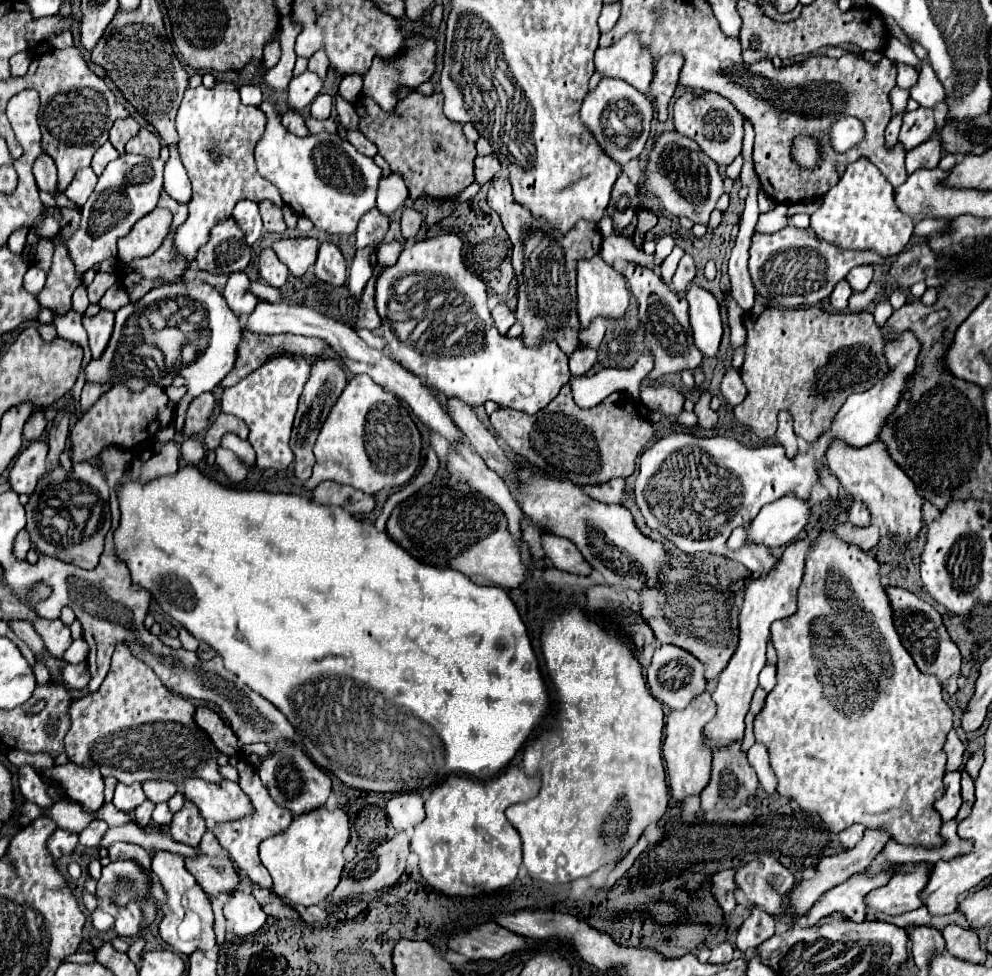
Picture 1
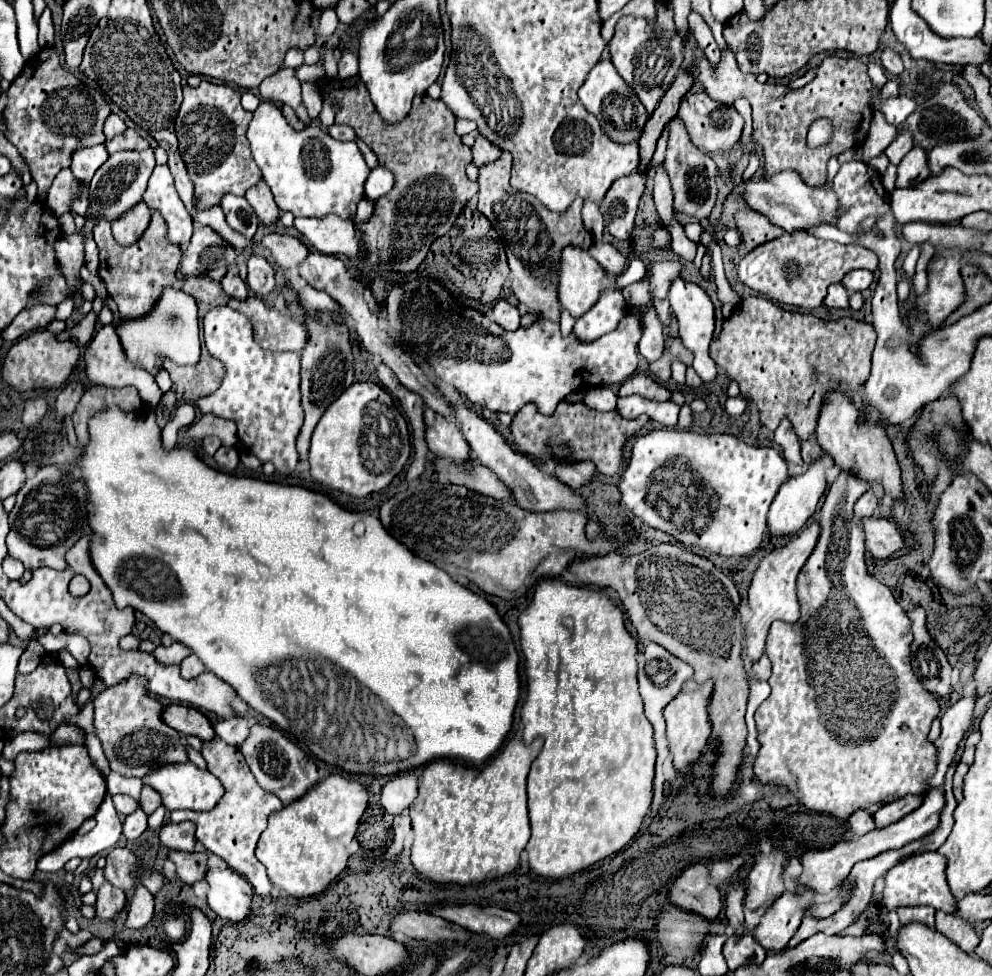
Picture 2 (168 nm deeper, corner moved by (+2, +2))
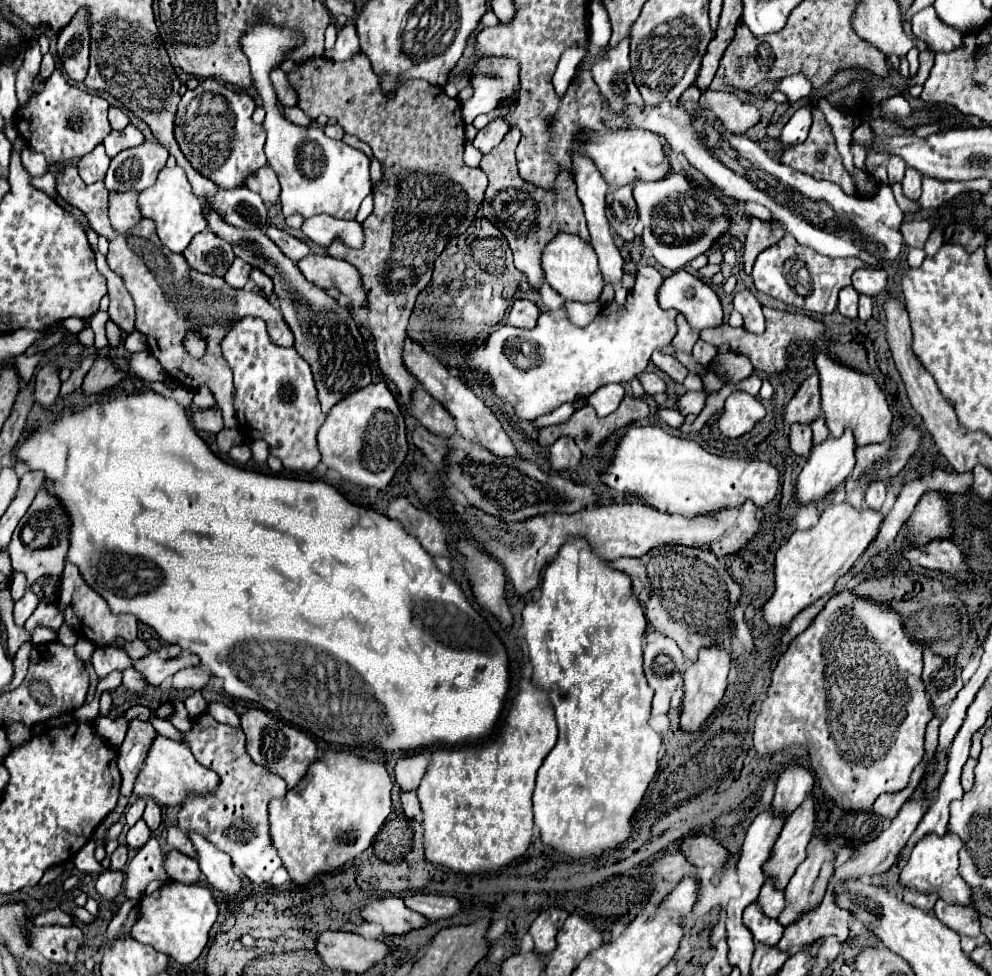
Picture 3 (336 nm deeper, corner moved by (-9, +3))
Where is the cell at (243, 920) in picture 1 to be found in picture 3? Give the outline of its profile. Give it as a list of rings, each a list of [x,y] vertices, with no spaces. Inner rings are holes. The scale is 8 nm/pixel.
[[[189,833],[189,837],[197,849],[197,861],[209,887],[229,897],[237,897],[243,891],[243,881],[233,871],[233,863],[229,855],[225,855],[223,851],[217,851],[217,847],[213,847],[207,839],[203,839],[197,833]]]

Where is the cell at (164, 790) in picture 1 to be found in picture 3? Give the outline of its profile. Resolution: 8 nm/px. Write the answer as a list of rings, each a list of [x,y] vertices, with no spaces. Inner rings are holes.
[[[147,799],[147,809],[143,813],[143,819],[145,819],[145,823],[149,825],[151,831],[155,831],[159,827],[159,823],[161,823],[161,807],[157,805],[155,799]]]

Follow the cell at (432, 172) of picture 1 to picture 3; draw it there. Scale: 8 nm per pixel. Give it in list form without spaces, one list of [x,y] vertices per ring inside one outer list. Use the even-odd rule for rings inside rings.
[[[363,53],[343,63],[337,61],[333,63],[327,57],[309,59],[301,63],[297,71],[289,73],[289,83],[295,87],[299,95],[299,107],[311,119],[317,119],[321,113],[325,113],[327,117],[335,117],[337,123],[345,129],[345,133],[355,135],[371,145],[373,155],[381,161],[385,169],[385,183],[373,189],[375,209],[365,219],[365,247],[355,251],[345,247],[337,239],[327,249],[327,255],[349,261],[351,265],[359,267],[371,307],[367,327],[371,327],[375,335],[379,369],[387,379],[391,379],[397,385],[403,401],[409,401],[419,381],[407,371],[403,363],[403,339],[415,297],[429,283],[433,261],[439,257],[445,245],[453,237],[467,231],[487,189],[487,175],[481,169],[467,167],[463,161],[465,121],[461,115],[461,103],[457,99],[447,97],[441,87],[433,87],[425,81],[409,81],[405,83],[405,87],[401,87],[401,91],[385,99],[379,87],[379,79],[371,71],[371,63]]]

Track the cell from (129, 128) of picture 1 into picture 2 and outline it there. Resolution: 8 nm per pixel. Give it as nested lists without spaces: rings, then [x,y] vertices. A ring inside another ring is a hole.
[[[110,114],[106,118],[106,124],[104,124],[104,134],[108,140],[112,140],[116,134],[122,134],[126,130],[126,124],[116,116],[116,114]]]

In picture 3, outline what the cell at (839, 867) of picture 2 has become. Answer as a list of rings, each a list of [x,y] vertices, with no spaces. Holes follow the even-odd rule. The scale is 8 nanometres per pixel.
[[[773,879],[765,881],[765,885],[761,887],[761,893],[759,893],[759,899],[761,899],[761,911],[765,911],[765,915],[779,917],[787,905],[785,889],[777,889]]]

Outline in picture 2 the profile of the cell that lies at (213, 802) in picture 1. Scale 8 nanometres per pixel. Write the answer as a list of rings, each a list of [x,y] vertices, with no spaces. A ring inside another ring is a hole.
[[[192,762],[164,764],[162,768],[156,768],[154,772],[142,776],[142,784],[154,788],[160,794],[162,806],[166,810],[212,810],[224,794],[224,786],[220,784],[220,780],[208,770],[196,768]]]

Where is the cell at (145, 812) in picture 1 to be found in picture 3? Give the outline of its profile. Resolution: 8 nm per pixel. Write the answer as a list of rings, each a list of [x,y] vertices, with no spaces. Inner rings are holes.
[[[139,819],[127,833],[127,845],[133,849],[141,849],[149,837],[151,837],[151,831],[149,831],[147,823],[143,819]]]

